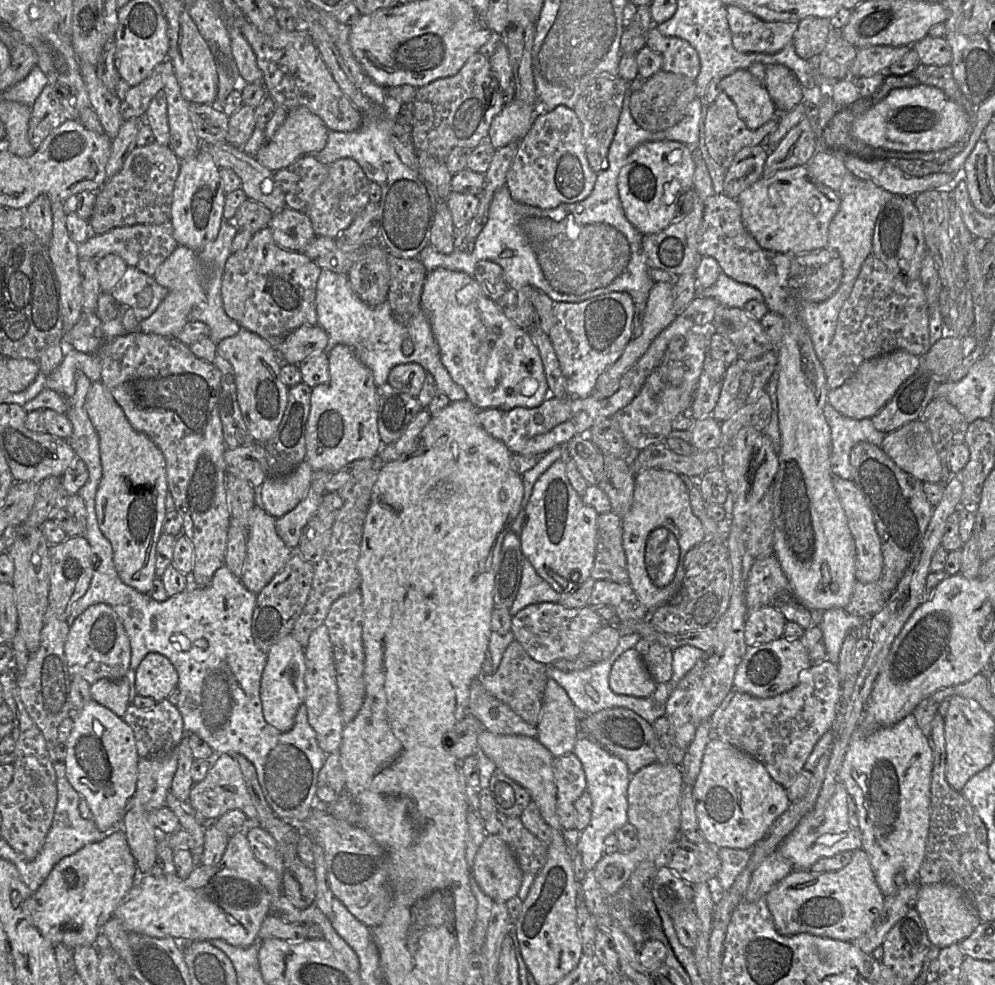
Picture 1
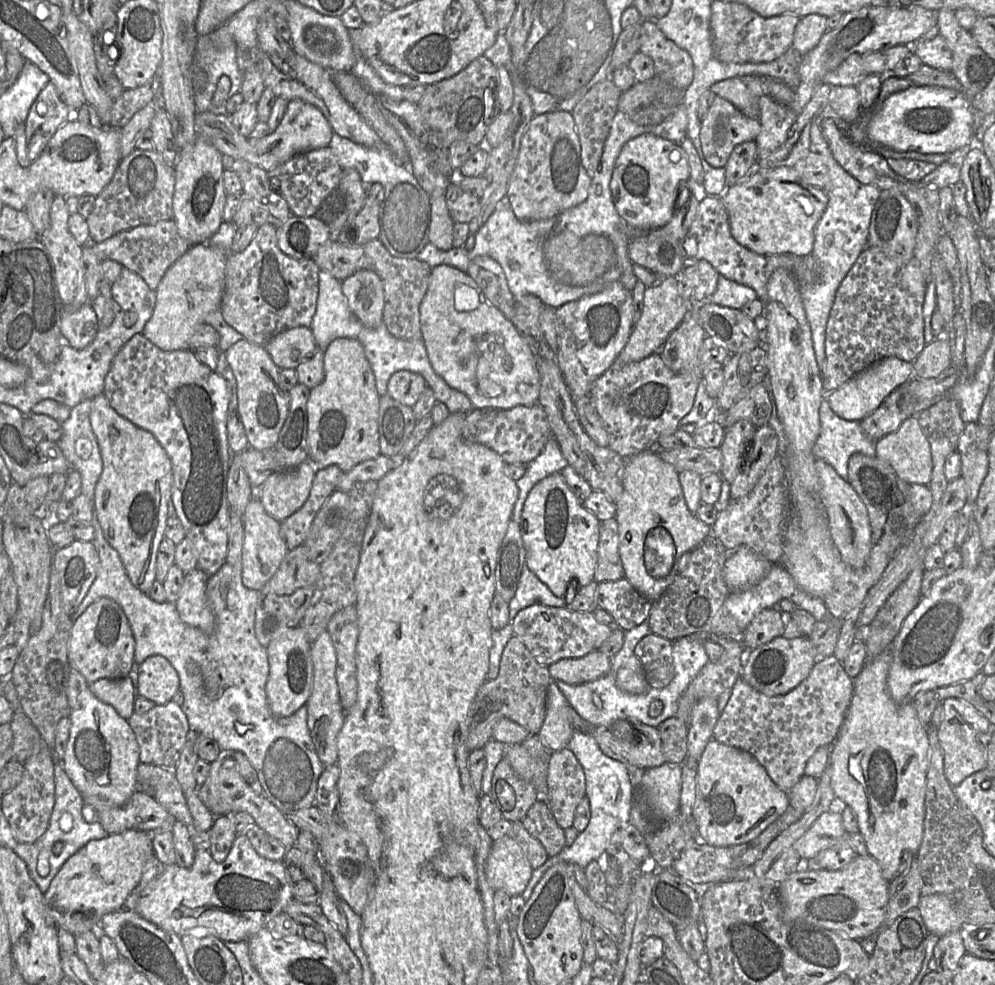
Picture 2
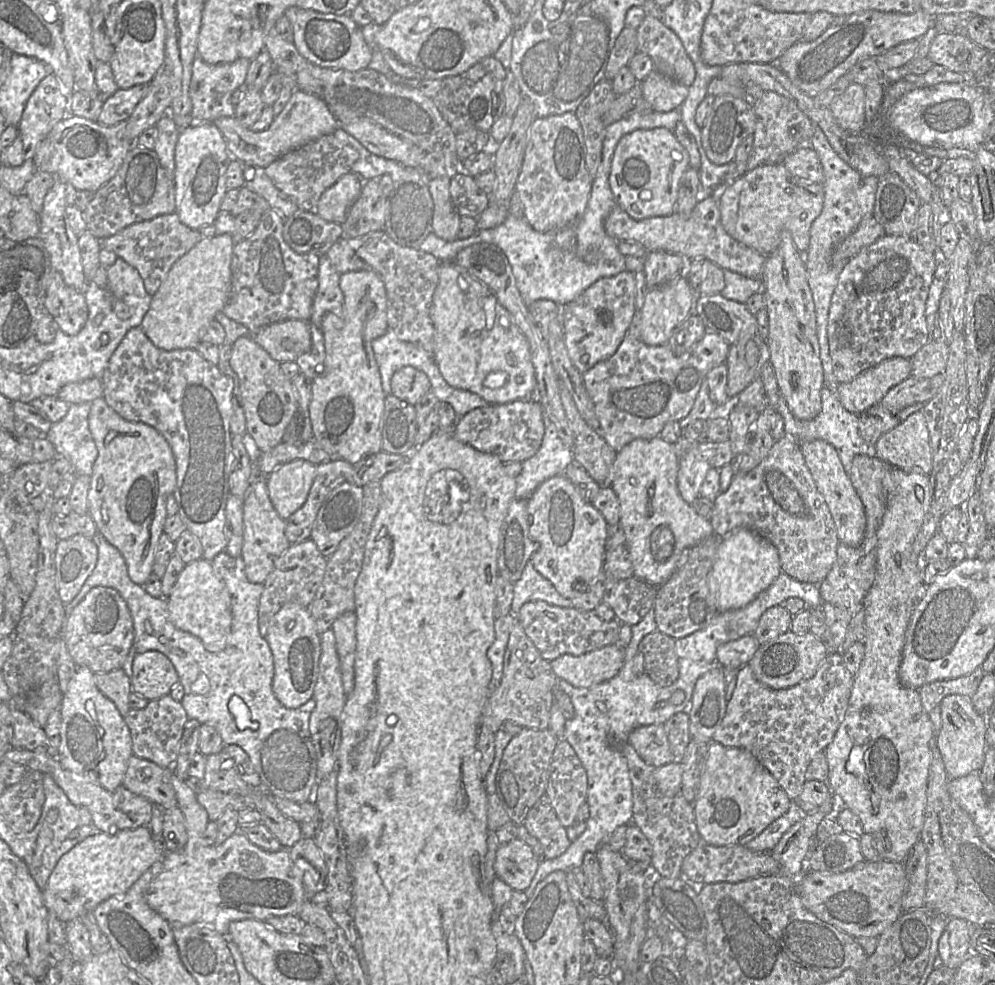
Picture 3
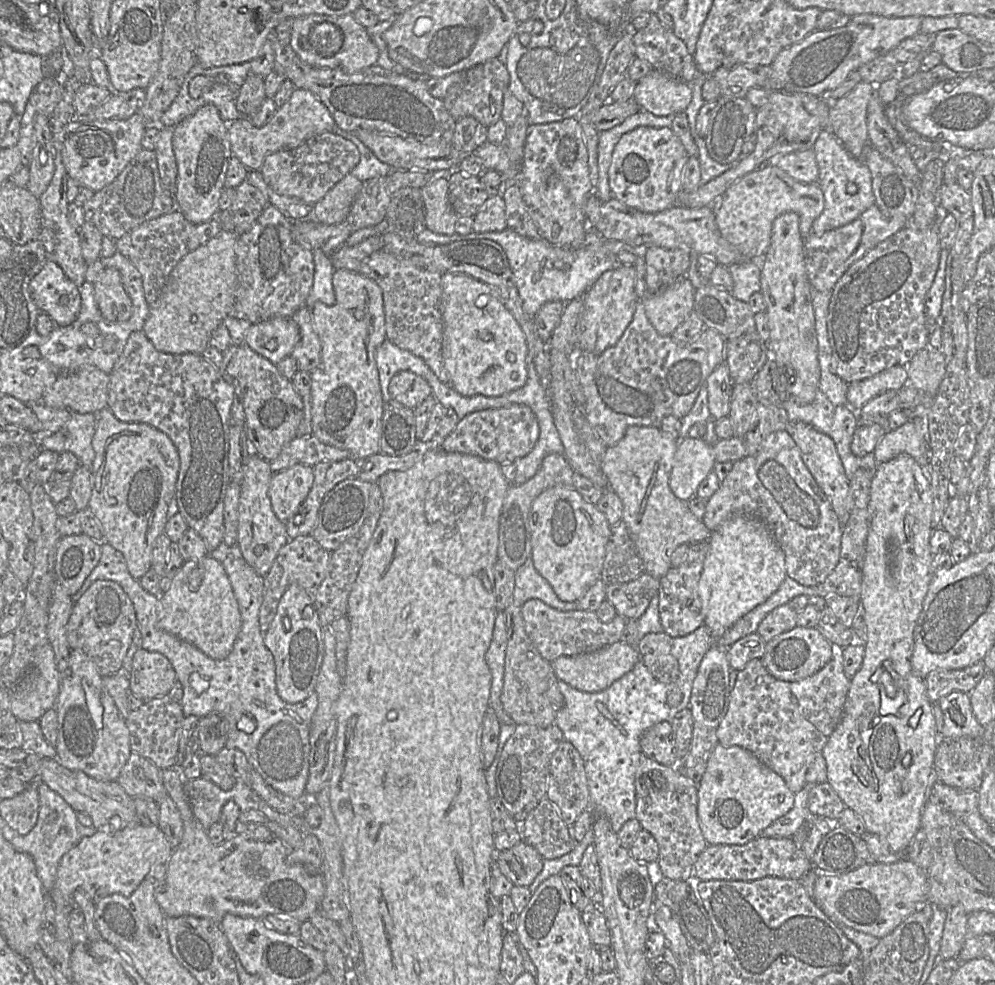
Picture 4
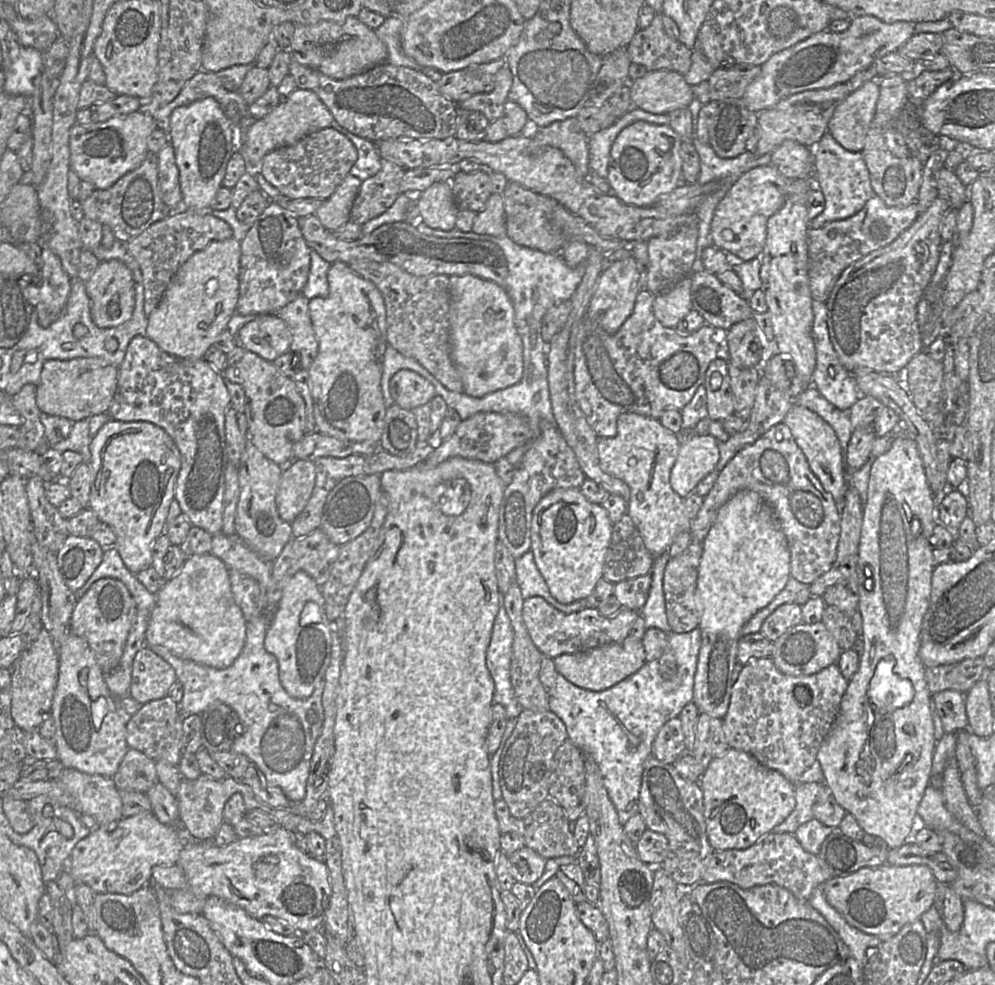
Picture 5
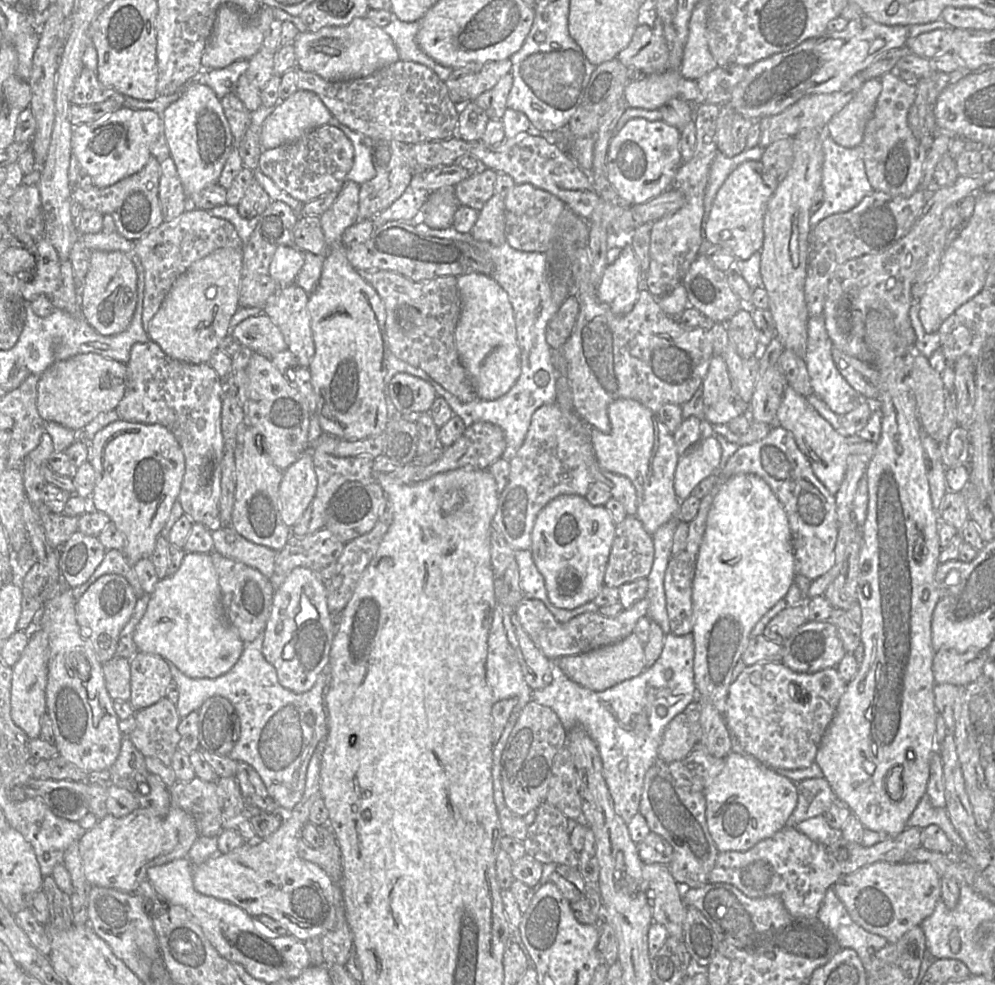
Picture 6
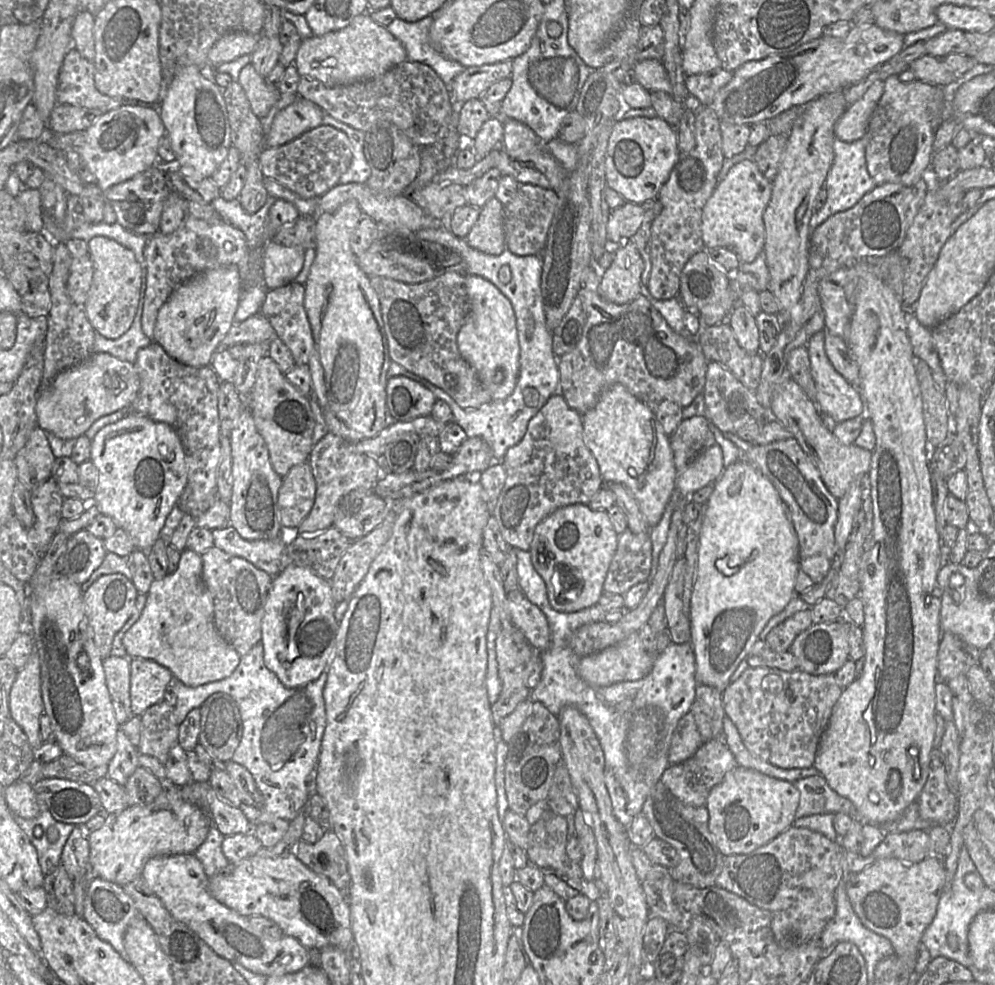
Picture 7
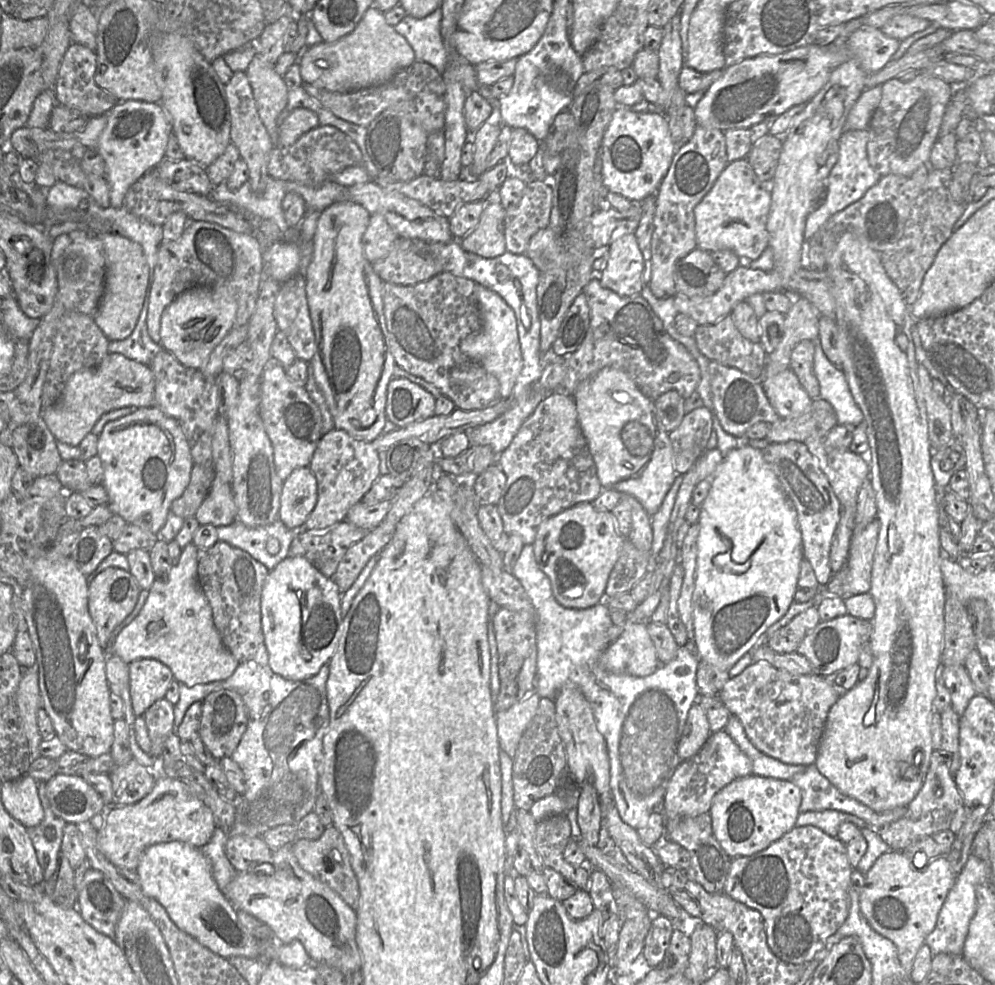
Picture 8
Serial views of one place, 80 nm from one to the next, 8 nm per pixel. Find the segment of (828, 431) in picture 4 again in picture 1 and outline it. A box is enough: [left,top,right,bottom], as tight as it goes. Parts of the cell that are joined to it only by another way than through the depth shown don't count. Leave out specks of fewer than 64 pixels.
[824,401,886,480]

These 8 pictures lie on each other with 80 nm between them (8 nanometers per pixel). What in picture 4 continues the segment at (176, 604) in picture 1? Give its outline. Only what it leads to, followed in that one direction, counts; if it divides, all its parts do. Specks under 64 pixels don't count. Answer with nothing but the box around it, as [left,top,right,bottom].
[39,412,318,799]

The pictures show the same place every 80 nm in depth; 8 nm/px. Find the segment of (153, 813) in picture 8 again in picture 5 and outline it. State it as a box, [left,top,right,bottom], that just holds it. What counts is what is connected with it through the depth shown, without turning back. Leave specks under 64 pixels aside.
[65,812,184,895]

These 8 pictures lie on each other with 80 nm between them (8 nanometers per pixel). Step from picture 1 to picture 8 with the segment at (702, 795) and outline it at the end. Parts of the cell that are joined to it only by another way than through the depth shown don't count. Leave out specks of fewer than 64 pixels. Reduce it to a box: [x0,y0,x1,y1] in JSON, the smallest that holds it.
[709,774,801,857]

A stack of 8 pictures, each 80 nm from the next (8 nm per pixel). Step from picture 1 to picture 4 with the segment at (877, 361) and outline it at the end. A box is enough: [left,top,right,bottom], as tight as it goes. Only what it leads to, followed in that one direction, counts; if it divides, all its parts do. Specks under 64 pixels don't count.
[846,365,907,411]

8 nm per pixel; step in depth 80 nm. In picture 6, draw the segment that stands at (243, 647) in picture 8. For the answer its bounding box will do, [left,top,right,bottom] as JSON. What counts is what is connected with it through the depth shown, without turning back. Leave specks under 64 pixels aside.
[210,550,275,644]

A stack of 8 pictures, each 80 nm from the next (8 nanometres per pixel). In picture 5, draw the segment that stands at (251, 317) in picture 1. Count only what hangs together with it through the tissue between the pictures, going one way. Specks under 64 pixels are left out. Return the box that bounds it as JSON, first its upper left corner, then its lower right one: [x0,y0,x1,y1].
[236,201,310,315]

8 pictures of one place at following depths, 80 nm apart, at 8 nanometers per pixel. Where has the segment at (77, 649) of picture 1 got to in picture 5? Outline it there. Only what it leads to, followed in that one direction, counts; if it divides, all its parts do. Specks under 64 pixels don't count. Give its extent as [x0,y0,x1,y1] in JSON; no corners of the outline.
[70,578,136,675]

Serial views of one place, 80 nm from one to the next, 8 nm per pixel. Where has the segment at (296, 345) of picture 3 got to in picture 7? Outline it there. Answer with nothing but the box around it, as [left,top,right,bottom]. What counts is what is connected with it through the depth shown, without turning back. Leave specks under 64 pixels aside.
[218,313,276,350]

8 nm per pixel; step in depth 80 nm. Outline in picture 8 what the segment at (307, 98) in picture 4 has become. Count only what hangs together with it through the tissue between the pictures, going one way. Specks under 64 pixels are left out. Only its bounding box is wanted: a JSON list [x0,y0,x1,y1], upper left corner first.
[277,107,319,147]

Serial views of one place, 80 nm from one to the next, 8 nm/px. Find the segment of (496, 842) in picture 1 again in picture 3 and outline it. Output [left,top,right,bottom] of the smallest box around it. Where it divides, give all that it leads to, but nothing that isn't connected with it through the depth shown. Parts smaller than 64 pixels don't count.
[494,838,540,891]

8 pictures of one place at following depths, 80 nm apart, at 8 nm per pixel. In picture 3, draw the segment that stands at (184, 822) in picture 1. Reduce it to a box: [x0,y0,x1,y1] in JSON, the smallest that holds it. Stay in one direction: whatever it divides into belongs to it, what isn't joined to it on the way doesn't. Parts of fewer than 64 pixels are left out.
[122,754,177,810]

